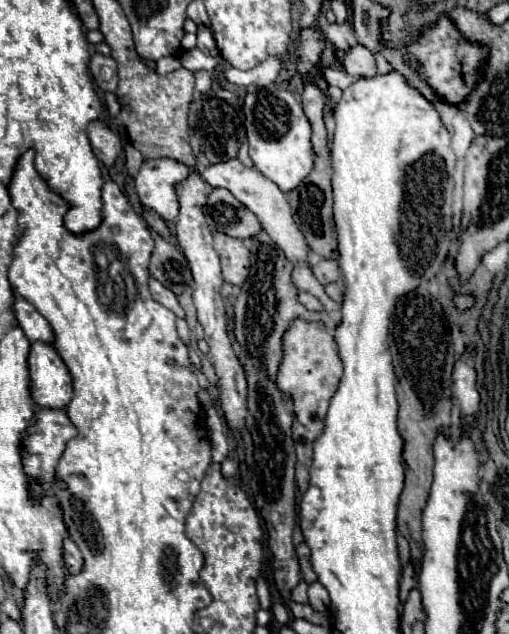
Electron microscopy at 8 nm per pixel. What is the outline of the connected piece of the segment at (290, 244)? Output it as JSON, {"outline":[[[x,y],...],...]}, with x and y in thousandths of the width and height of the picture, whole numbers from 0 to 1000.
{"outline":[[[454,251],[454,254],[430,257],[430,260],[403,263],[399,267],[399,282],[415,295],[442,295],[442,298],[450,298],[477,323],[485,323],[485,330],[493,330],[509,342],[509,349],[513,349],[517,361],[525,364],[525,371],[552,390],[552,396],[560,399],[560,405],[572,415],[607,409],[607,386],[599,383],[595,368],[587,364],[587,358],[580,355],[580,349],[572,342],[572,323],[564,317],[564,308],[536,285],[528,285],[525,279],[517,279],[501,267],[485,267],[470,251]]]}

